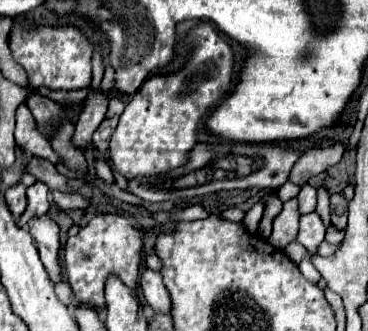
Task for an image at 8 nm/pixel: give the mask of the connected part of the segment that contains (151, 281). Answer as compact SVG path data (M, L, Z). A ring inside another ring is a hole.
M147 269L147 271L141 275L141 289L143 289L143 295L145 295L147 303L149 303L157 313L171 315L171 297L169 297L167 287L163 285L159 273Z

